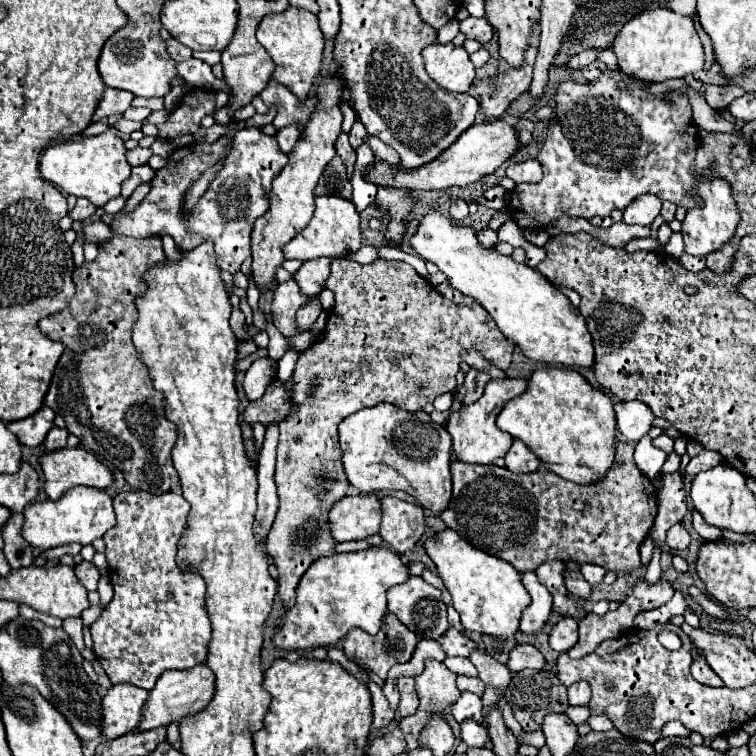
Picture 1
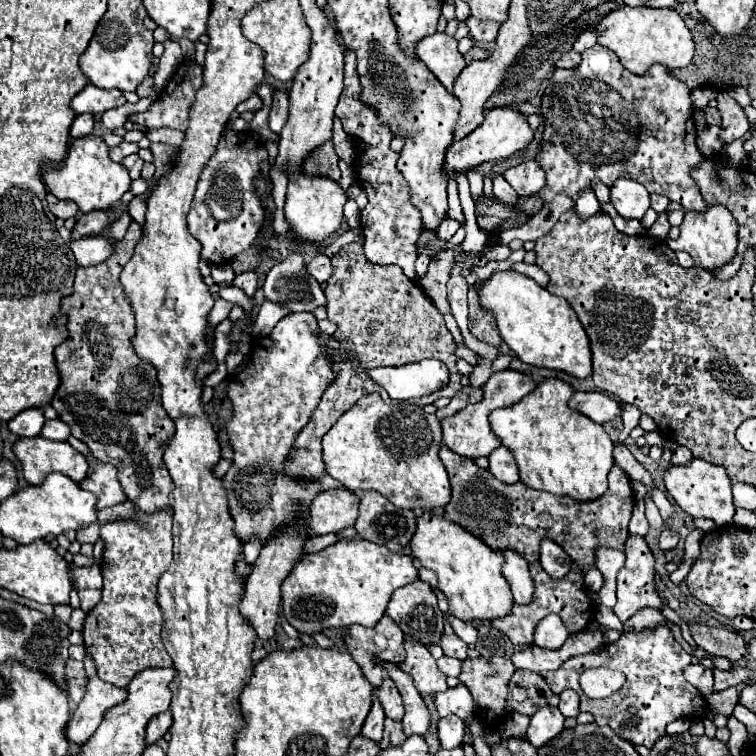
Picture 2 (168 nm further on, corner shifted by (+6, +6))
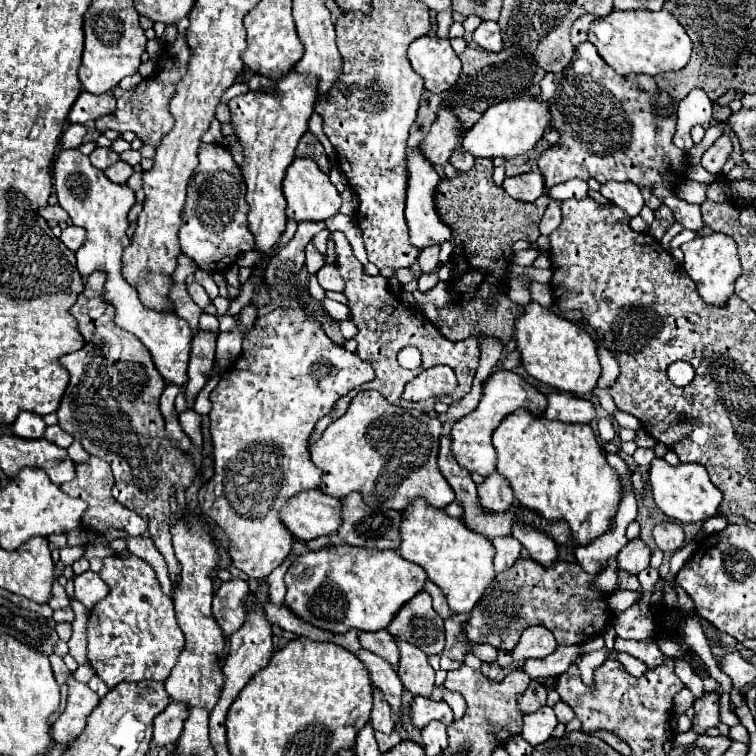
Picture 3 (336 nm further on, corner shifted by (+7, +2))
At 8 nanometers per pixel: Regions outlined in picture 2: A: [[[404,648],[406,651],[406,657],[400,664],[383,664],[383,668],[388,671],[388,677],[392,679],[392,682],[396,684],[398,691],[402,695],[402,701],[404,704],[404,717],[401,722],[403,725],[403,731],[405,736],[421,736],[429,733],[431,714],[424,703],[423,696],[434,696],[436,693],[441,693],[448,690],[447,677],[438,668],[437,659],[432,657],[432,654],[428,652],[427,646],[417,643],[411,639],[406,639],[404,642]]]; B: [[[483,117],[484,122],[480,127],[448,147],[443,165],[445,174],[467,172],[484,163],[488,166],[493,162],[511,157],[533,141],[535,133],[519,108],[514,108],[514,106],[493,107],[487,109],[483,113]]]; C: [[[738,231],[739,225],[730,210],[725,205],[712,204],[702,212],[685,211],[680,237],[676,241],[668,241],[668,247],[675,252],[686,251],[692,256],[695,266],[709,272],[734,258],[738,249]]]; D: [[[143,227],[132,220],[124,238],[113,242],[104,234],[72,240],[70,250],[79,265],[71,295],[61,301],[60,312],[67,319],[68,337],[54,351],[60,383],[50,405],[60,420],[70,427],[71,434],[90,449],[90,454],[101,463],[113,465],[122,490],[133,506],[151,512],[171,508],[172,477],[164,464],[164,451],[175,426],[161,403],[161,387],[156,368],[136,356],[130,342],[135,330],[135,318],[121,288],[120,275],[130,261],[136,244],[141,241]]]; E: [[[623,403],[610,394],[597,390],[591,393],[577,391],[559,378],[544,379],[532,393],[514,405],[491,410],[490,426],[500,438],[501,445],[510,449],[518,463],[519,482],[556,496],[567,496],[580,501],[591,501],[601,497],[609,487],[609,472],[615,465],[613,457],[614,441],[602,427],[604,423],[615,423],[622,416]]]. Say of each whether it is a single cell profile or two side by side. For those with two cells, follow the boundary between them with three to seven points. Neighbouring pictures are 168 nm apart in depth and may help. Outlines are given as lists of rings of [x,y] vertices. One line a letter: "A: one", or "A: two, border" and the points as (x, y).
A: two, border (397, 664), (410, 677), (415, 687), (423, 695)
B: one
C: one
D: two, border (114, 242), (110, 254), (104, 260), (96, 264), (79, 266)
E: two, border (577, 392), (569, 399), (568, 404), (601, 424)

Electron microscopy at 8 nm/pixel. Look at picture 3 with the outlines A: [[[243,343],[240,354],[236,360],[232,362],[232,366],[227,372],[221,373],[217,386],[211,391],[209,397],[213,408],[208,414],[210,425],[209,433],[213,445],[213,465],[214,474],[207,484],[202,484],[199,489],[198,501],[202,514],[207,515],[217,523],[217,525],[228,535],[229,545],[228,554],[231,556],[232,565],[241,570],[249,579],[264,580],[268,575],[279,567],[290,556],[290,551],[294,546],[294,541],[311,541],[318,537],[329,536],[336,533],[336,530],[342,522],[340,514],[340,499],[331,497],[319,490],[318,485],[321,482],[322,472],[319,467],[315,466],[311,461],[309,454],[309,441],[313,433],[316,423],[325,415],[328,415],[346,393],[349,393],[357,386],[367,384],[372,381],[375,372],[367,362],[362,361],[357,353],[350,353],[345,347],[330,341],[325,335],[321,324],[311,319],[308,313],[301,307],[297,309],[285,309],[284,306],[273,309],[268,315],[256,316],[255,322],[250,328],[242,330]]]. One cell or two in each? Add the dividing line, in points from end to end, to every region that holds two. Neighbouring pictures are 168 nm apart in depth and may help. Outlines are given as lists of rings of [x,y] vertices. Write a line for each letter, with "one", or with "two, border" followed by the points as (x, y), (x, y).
A: two, border (317, 488), (298, 492), (278, 513), (280, 522), (294, 540)

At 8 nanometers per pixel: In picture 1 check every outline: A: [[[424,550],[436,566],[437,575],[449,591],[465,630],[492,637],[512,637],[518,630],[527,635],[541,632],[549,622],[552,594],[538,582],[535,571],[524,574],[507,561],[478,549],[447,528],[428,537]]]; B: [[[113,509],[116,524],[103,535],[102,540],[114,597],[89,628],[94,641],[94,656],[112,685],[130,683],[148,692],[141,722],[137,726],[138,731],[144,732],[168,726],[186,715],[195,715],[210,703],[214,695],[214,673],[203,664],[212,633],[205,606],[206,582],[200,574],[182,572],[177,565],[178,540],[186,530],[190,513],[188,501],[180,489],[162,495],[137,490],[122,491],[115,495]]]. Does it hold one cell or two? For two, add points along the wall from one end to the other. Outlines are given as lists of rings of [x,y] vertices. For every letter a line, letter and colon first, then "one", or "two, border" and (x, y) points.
A: two, border (521, 574), (520, 580), (530, 600), (521, 612), (519, 629)
B: two, border (202, 664), (196, 664), (189, 668), (166, 670), (155, 681), (155, 684), (148, 692)

